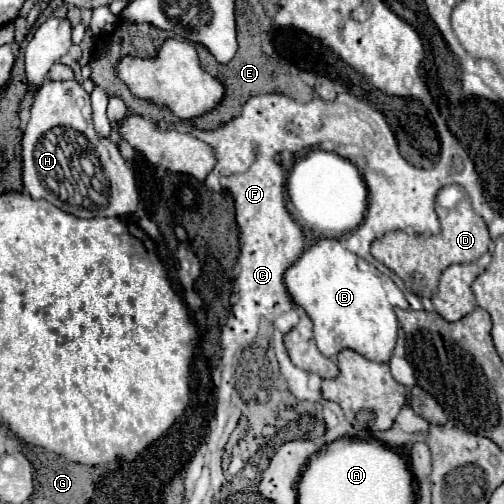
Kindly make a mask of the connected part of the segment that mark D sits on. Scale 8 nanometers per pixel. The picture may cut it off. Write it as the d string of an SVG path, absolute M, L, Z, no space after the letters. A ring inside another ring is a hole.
M462 194L462 198L452 208L442 208L440 204L436 204L436 212L442 226L442 232L438 236L410 236L406 232L388 232L372 244L372 256L388 266L396 276L400 276L406 288L420 298L432 298L438 292L438 278L444 268L452 264L476 262L482 254L488 252L490 246L488 228L482 216L474 212L466 194Z

